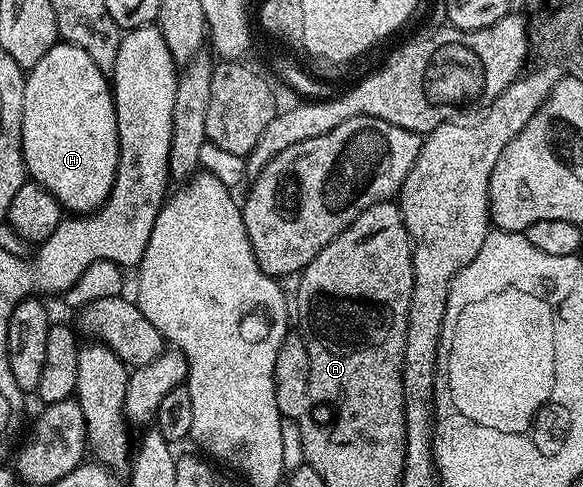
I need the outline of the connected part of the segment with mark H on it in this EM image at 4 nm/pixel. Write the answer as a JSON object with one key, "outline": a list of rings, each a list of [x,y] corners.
{"outline":[[[58,42],[53,45],[51,50],[47,50],[47,54],[43,54],[43,58],[39,58],[39,62],[35,62],[33,68],[28,69],[25,78],[25,89],[23,90],[21,149],[23,150],[28,179],[34,184],[44,186],[61,203],[62,209],[66,213],[92,214],[105,203],[105,200],[109,197],[109,193],[112,192],[115,174],[119,166],[119,138],[117,137],[117,115],[115,114],[115,106],[113,105],[113,89],[110,81],[107,79],[106,73],[101,72],[99,66],[95,66],[95,62],[91,62],[91,58],[87,58],[87,54],[83,54],[83,50],[79,50],[79,46]]]}

